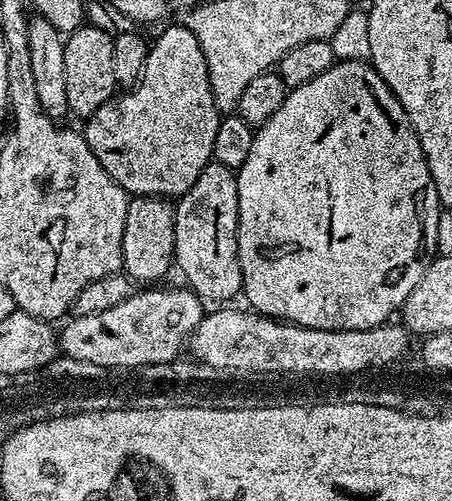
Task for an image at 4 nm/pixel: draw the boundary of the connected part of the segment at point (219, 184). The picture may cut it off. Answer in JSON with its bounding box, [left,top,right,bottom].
[175,159,244,303]

